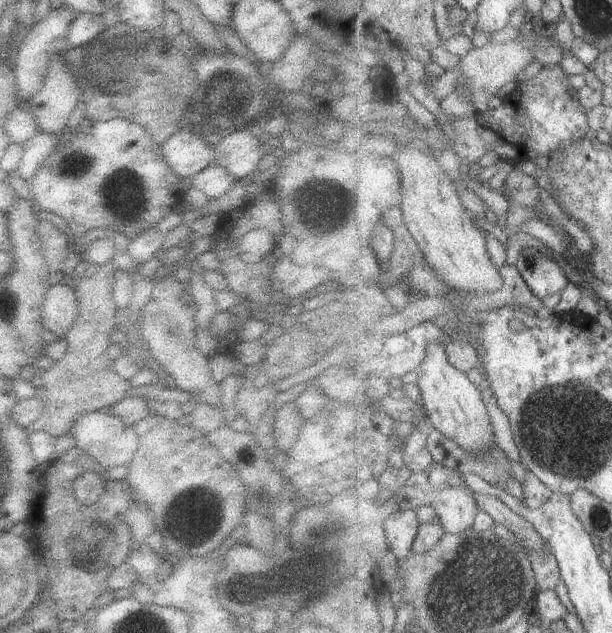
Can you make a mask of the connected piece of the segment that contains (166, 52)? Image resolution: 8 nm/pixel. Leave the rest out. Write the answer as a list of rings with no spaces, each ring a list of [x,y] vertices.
[[[118,21],[106,27],[90,43],[80,45],[78,49],[70,47],[66,53],[68,57],[62,59],[82,91],[80,101],[86,103],[88,119],[127,119],[144,127],[150,133],[152,143],[159,146],[180,131],[180,117],[198,87],[194,59],[202,53],[191,35],[183,31],[166,45],[160,41],[159,33],[140,31]]]

